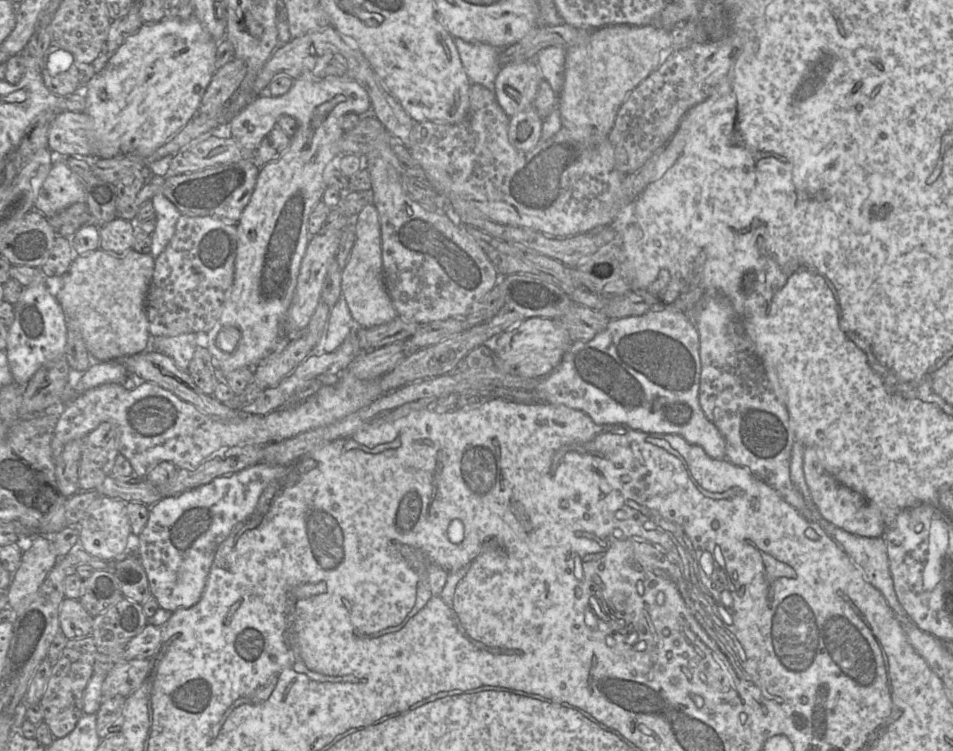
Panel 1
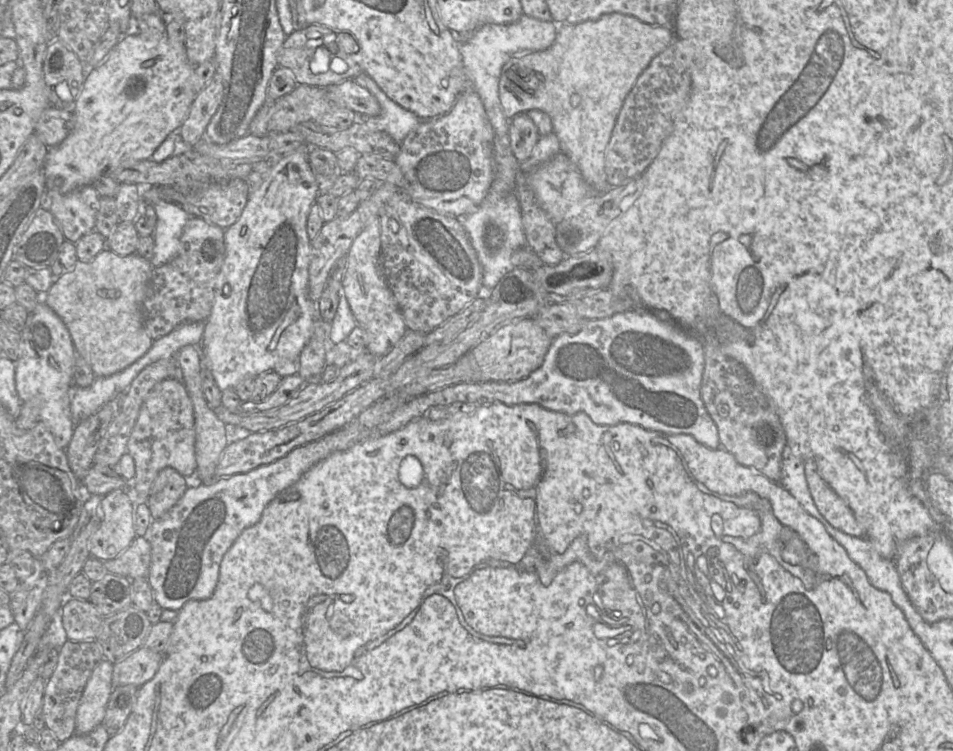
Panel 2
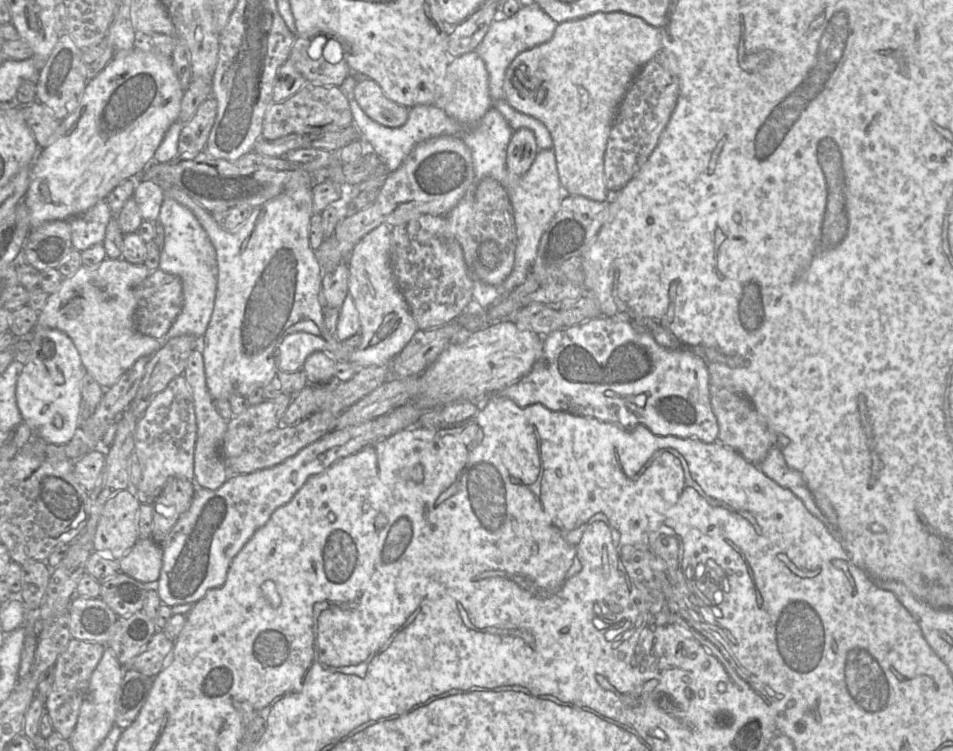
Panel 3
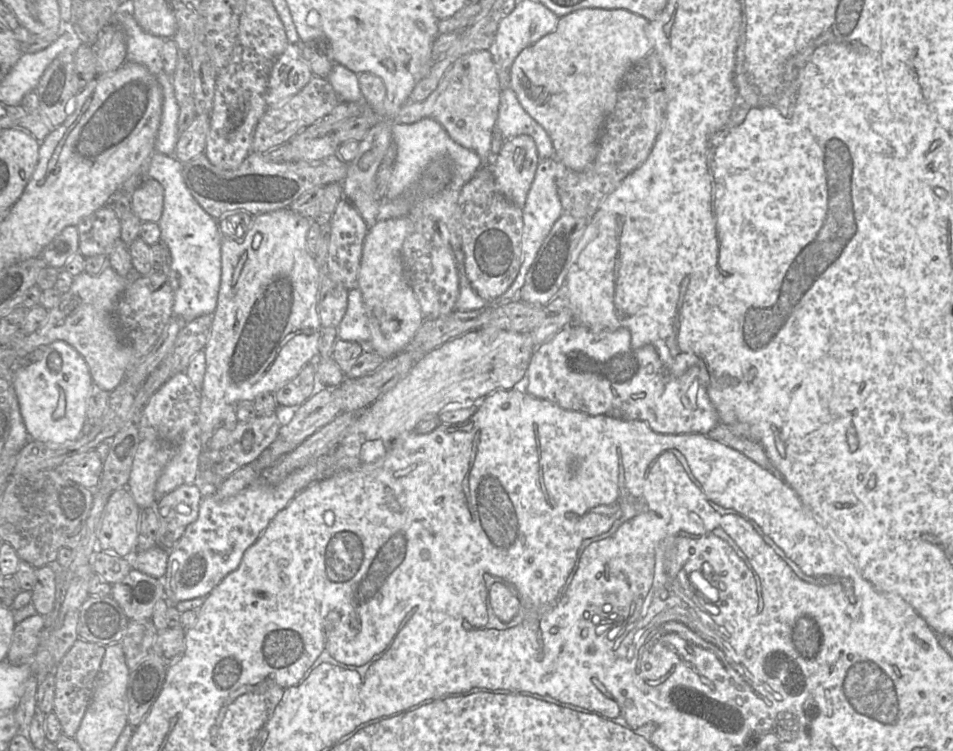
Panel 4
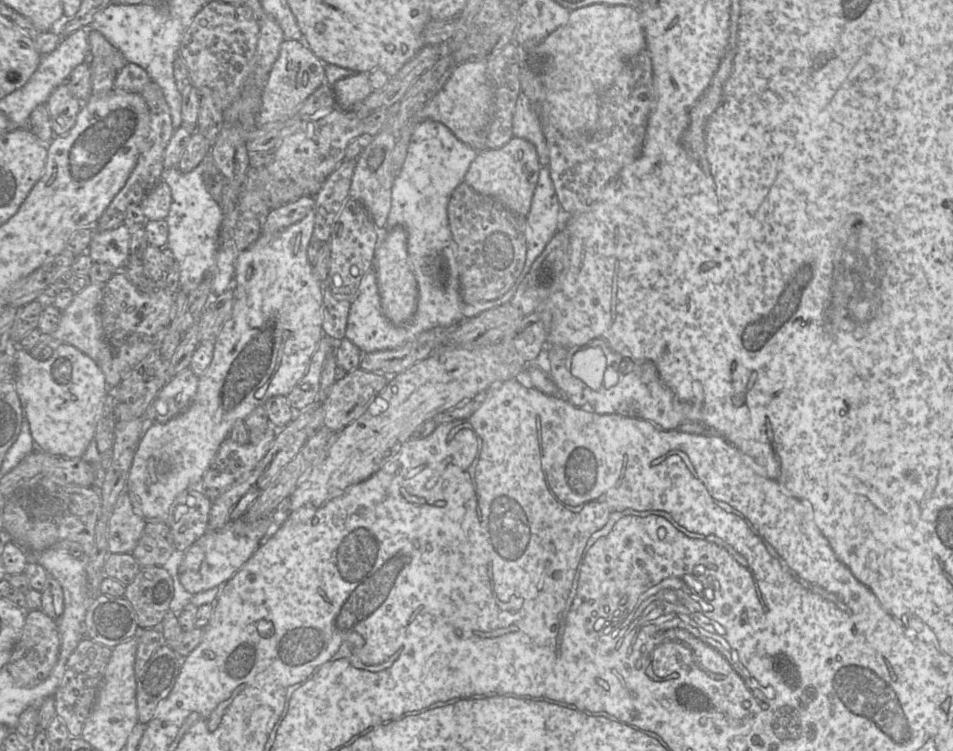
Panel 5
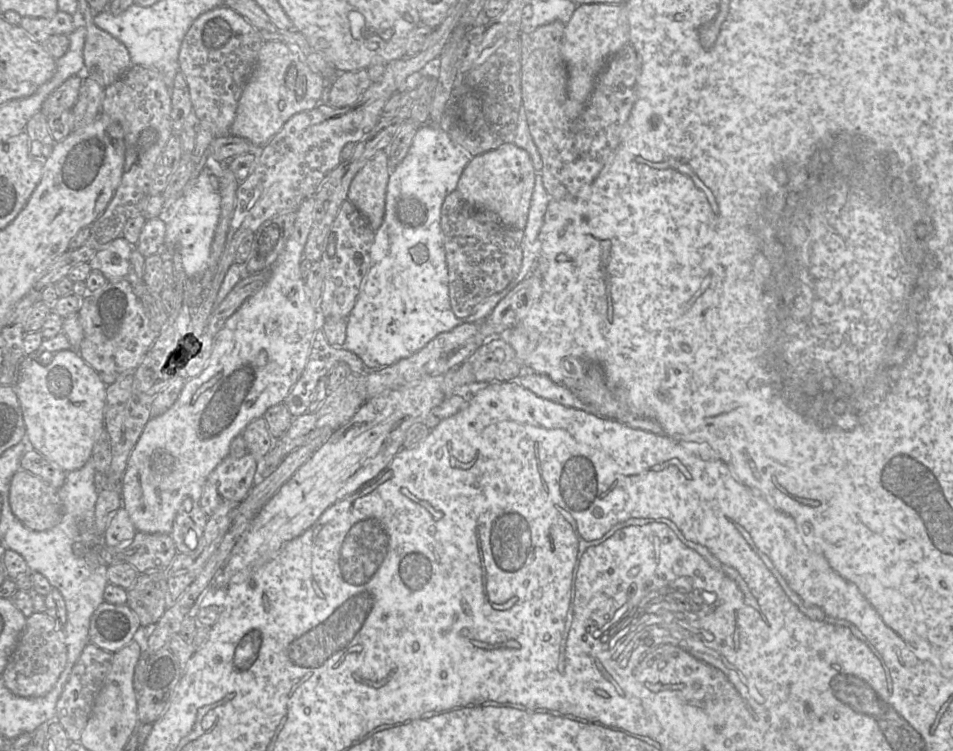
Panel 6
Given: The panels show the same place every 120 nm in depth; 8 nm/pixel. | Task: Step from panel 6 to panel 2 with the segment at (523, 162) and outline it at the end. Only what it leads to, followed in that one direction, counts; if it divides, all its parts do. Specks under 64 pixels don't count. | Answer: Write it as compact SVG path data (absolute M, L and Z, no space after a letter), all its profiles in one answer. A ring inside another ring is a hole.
M521 113L510 120L509 137L516 159L527 160L540 139L538 129L527 113Z

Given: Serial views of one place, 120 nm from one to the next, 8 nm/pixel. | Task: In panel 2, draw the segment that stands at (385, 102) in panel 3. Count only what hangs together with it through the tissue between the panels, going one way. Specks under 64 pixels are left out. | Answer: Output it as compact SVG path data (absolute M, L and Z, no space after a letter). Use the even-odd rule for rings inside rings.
M345 80L326 88L327 97L335 104L348 108L356 114L376 117L381 113L379 102L366 88L354 80Z

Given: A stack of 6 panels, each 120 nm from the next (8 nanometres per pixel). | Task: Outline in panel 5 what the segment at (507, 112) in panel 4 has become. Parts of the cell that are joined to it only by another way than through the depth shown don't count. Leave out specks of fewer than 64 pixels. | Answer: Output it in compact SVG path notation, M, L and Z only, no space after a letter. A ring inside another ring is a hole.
M522 91L515 106L512 134L516 138L528 140L535 146L540 166L549 165L549 150L540 119Z

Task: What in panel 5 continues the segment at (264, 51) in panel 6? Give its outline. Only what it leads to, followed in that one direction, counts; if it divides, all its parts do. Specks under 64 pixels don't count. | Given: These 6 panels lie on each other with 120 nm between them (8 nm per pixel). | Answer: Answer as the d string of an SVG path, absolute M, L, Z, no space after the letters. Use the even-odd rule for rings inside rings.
M285 39L273 64L264 90L261 108L256 116L256 127L285 121L320 86L326 83L325 64L315 56L304 41Z

